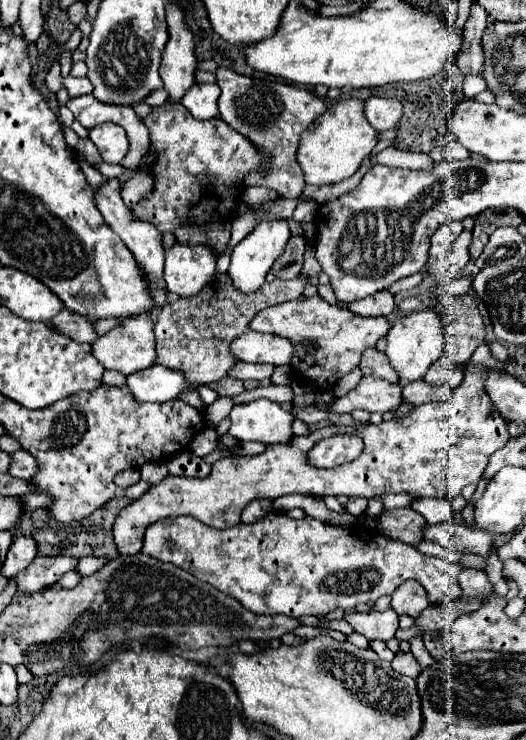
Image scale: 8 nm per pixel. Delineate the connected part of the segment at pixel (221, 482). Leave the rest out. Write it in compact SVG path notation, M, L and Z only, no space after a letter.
M470 366L464 372L462 384L452 390L446 402L428 402L416 406L410 416L400 420L392 418L378 426L368 424L356 428L356 434L364 440L364 452L354 462L330 470L312 468L306 452L324 438L348 432L348 426L314 430L310 436L292 438L290 444L268 446L256 456L232 454L220 458L212 464L212 472L206 478L166 476L158 486L150 486L142 498L118 514L114 542L120 554L138 554L148 524L182 514L194 516L212 528L232 528L240 522L240 514L250 500L274 500L284 494L346 494L370 500L382 494L412 492L416 498L454 498L464 486L480 482L488 458L510 440L506 420L492 408L492 400L484 392L488 372L484 366Z

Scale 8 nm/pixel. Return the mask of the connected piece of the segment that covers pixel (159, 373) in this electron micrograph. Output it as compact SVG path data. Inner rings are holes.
M160 364L128 376L128 388L140 402L168 402L178 400L186 390L196 390L184 380L182 372L164 368Z

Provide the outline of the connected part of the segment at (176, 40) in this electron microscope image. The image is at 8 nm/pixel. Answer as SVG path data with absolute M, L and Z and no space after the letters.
M168 8L168 32L170 40L162 52L160 78L164 80L164 90L168 92L166 102L178 104L186 90L194 84L196 56L194 38L184 22L184 12L180 8Z

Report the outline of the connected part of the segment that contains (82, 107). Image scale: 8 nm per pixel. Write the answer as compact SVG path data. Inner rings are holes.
M92 94L70 98L68 108L72 110L74 118L84 126L84 128L94 128L104 122L114 122L120 124L130 140L130 152L122 160L122 166L130 170L138 170L140 158L148 152L150 142L148 142L148 128L144 126L144 120L136 114L132 106L124 104L100 104Z

